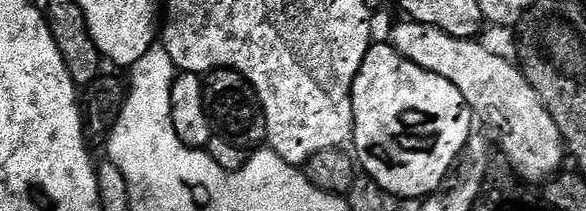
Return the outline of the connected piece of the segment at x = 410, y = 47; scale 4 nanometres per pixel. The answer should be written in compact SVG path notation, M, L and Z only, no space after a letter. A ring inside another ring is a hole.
M405 18L402 21L393 28L393 49L415 62L415 66L423 66L423 70L447 78L447 82L460 90L478 117L489 116L490 122L501 131L500 151L513 163L522 181L545 182L562 171L561 163L567 160L565 139L561 137L559 126L555 126L555 118L551 118L547 106L514 61L513 65L504 60L499 53L477 44L476 39L455 38L433 24L418 20Z

